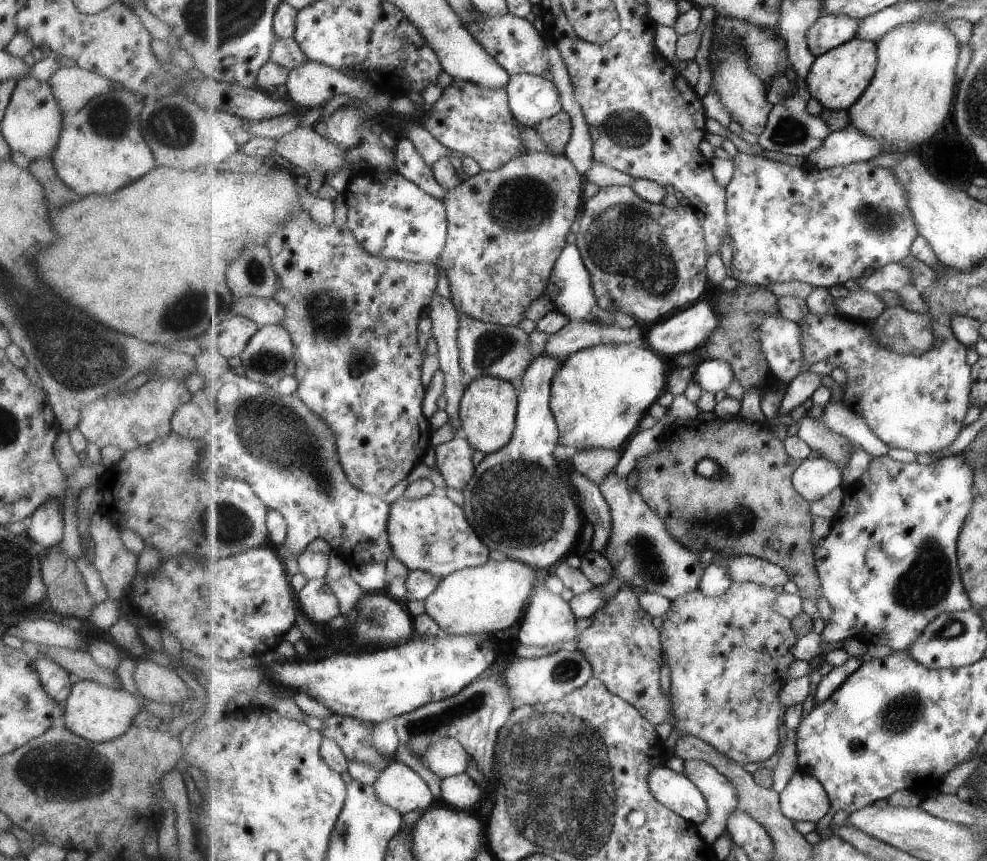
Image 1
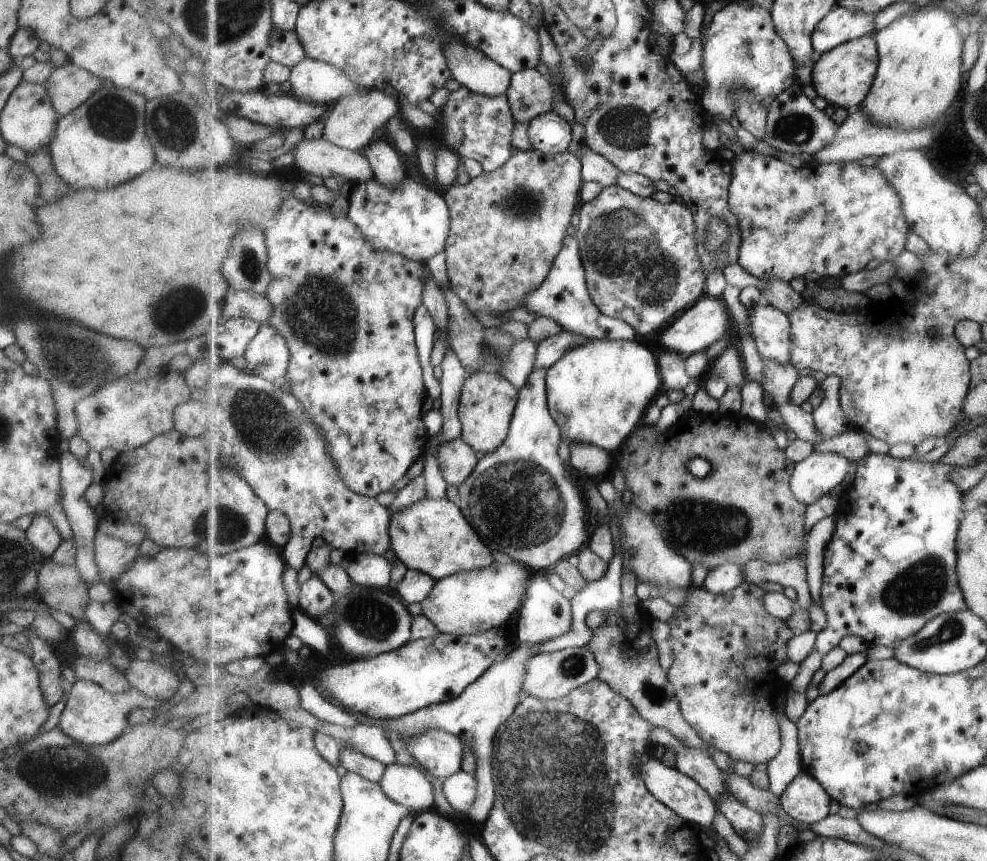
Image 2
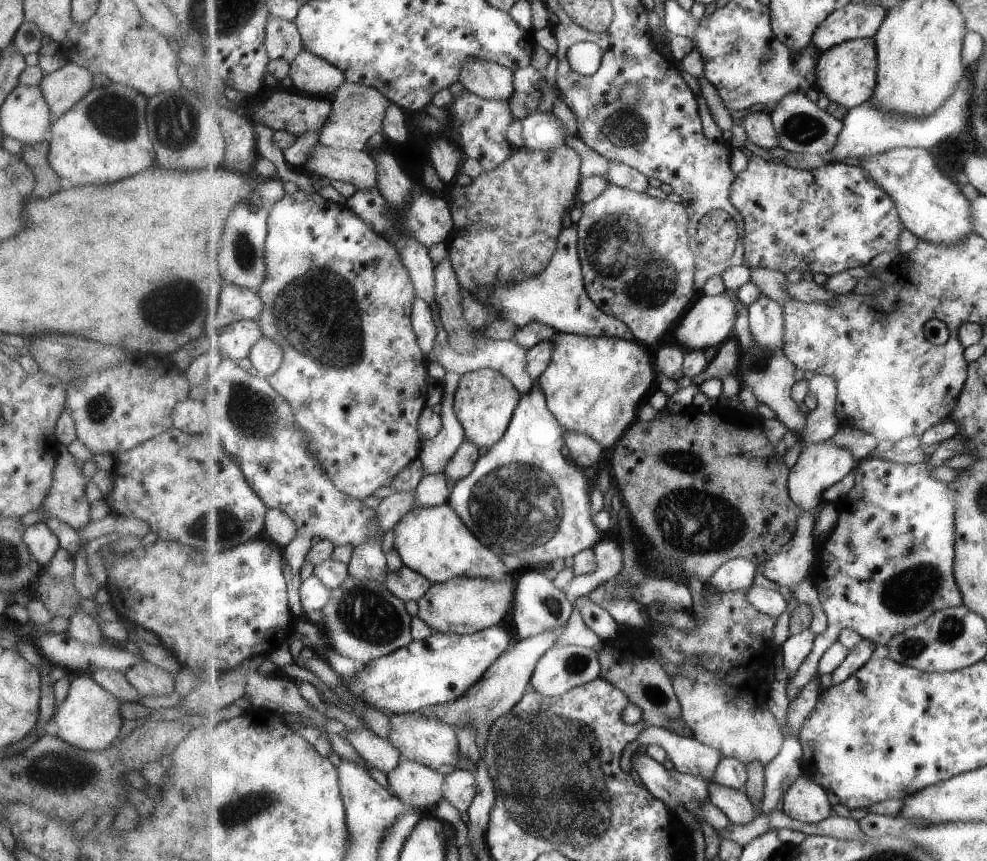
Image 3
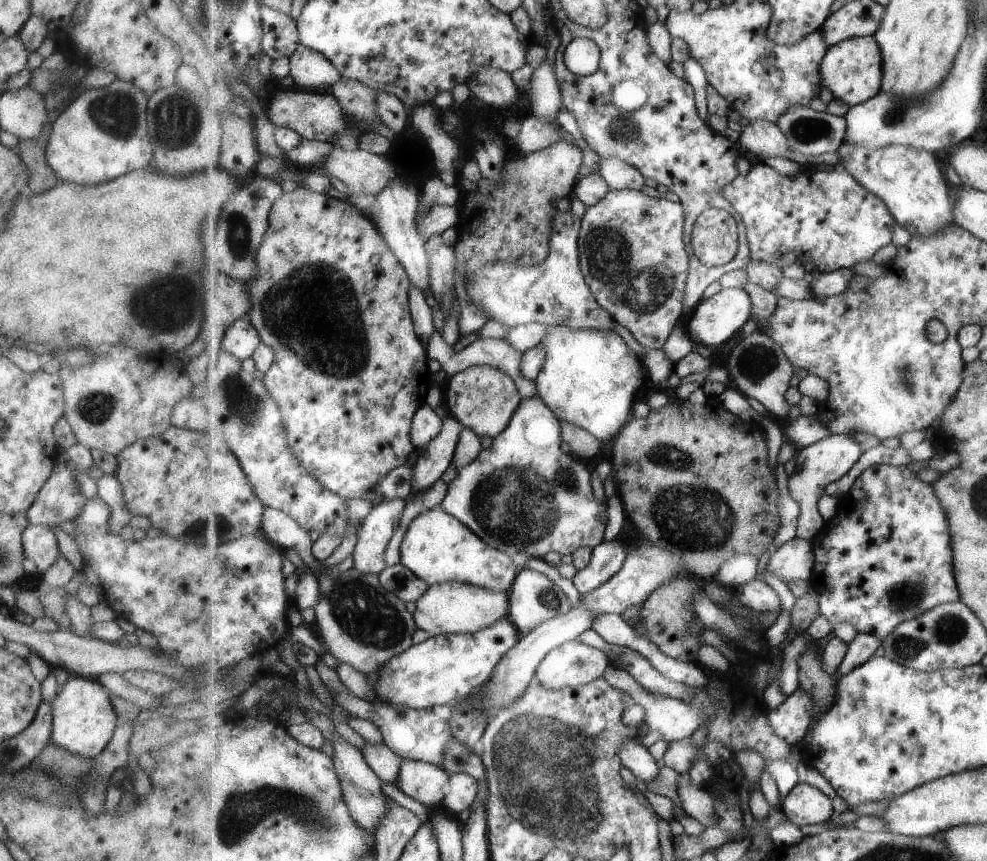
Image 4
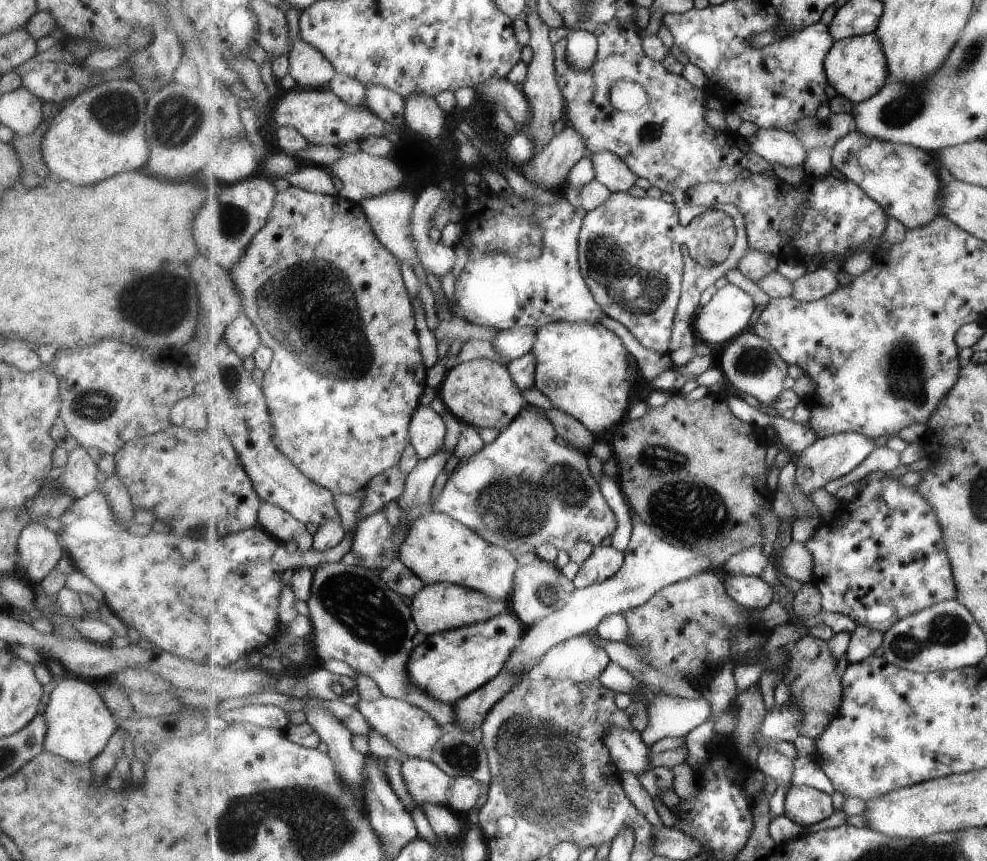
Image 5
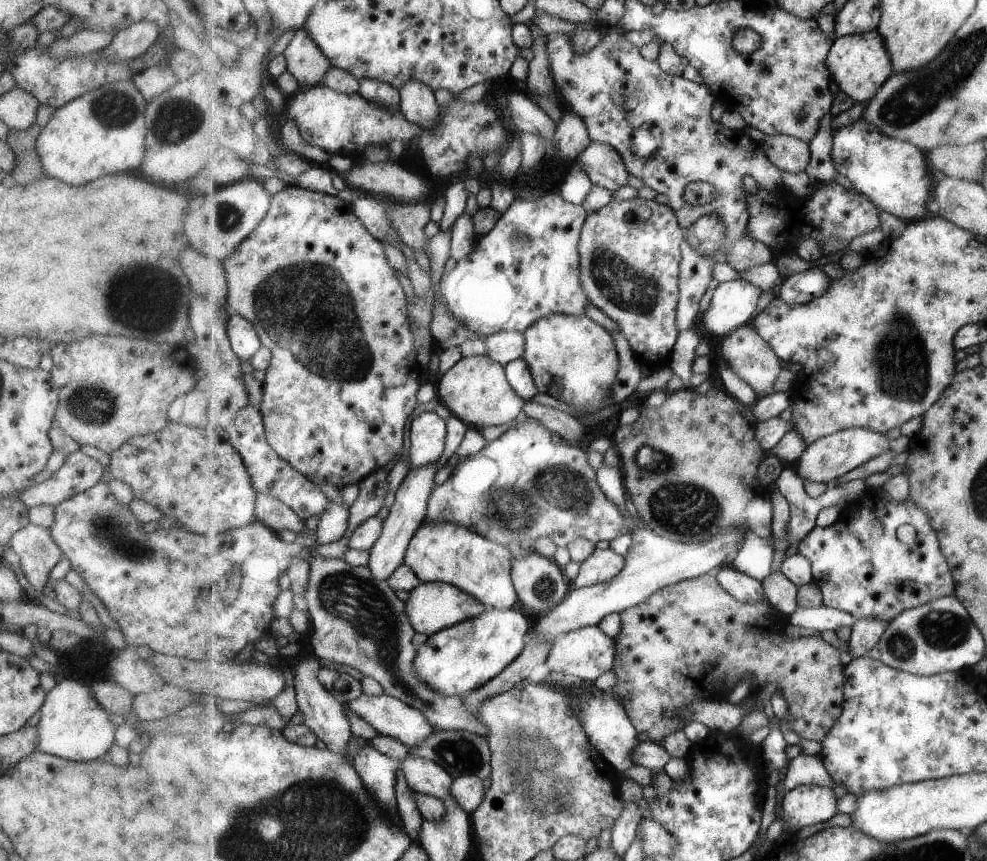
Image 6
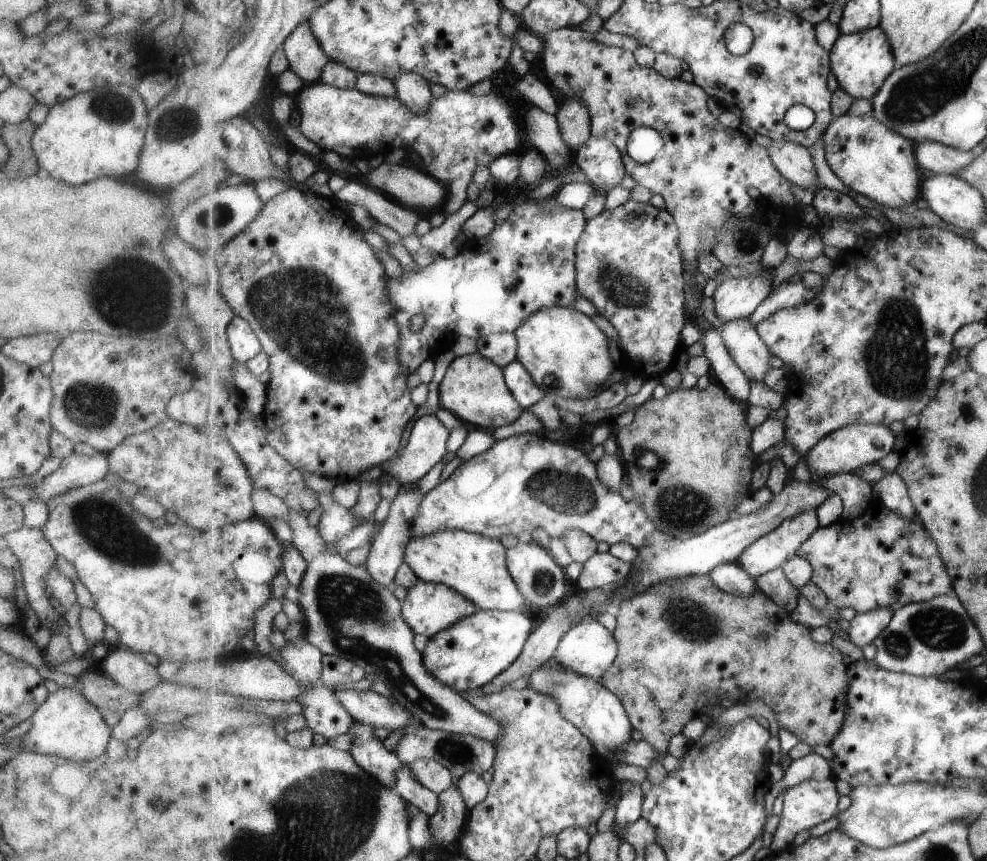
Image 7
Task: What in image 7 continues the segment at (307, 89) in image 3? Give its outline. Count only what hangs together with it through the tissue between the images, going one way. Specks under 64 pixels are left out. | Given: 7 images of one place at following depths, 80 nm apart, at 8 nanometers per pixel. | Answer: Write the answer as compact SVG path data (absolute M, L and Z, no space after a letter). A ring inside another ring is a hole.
M310 20L299 24L299 27L291 32L283 48L290 61L290 70L297 72L304 82L311 82L311 85L320 82L323 68L330 63L330 57L315 36Z

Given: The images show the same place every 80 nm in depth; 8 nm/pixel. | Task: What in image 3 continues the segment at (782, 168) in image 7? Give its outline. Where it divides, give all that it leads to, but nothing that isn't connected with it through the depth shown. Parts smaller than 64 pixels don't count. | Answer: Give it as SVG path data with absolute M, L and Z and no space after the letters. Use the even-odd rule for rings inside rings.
M769 113L749 114L743 119L743 122L747 136L753 144L757 144L766 151L781 147L778 129Z

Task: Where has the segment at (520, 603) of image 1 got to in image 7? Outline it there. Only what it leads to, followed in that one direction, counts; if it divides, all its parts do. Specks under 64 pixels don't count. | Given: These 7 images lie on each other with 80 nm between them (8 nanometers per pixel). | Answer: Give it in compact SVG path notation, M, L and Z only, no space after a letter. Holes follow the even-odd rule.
M423 580L408 589L401 604L403 620L407 622L407 625L410 625L416 634L427 636L429 639L453 624L459 623L459 620L475 615L479 611L475 604L471 604L471 600L455 592L453 588Z

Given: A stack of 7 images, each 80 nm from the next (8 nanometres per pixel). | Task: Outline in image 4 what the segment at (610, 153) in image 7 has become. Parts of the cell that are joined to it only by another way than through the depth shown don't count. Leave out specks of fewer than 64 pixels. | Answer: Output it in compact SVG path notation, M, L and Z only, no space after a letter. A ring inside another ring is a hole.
M615 156L602 158L599 173L607 180L611 189L628 189L639 191L645 186L643 174Z

